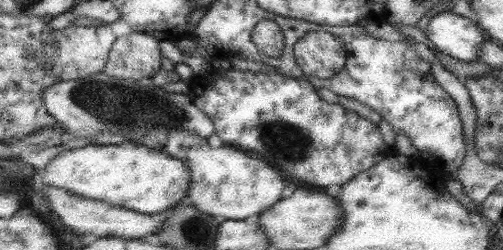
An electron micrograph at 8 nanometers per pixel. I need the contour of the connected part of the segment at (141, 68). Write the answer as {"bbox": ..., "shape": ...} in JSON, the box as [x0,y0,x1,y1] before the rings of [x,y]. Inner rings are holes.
{"bbox":[102,32,160,80],"shape":[[[130,32],[112,42],[102,74],[116,80],[150,80],[160,70],[160,64],[158,40],[148,34]]]}

